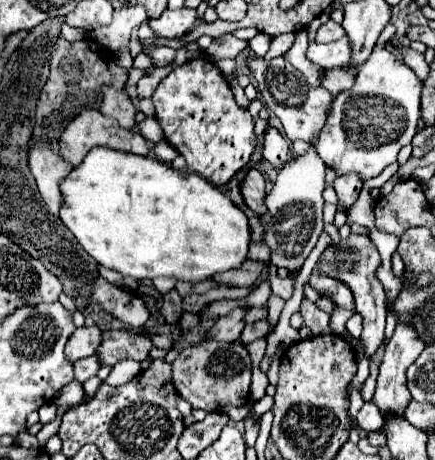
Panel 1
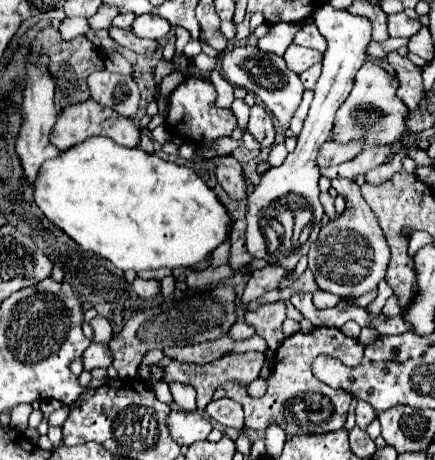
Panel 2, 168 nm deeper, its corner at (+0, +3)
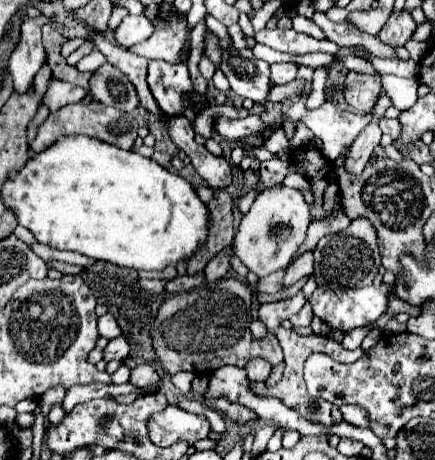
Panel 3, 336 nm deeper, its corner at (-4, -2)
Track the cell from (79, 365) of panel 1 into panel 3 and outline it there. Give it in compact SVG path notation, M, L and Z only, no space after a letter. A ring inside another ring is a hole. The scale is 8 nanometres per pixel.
M125 337L111 339L109 345L103 349L103 359L105 361L111 361L111 359L123 361L127 355L129 355L129 341Z

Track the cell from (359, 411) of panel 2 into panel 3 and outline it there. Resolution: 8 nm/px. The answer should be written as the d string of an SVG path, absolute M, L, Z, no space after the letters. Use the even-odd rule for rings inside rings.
M343 405L341 407L341 415L343 415L343 421L351 423L351 425L357 425L357 427L369 427L369 417L367 417L367 411L359 405Z

